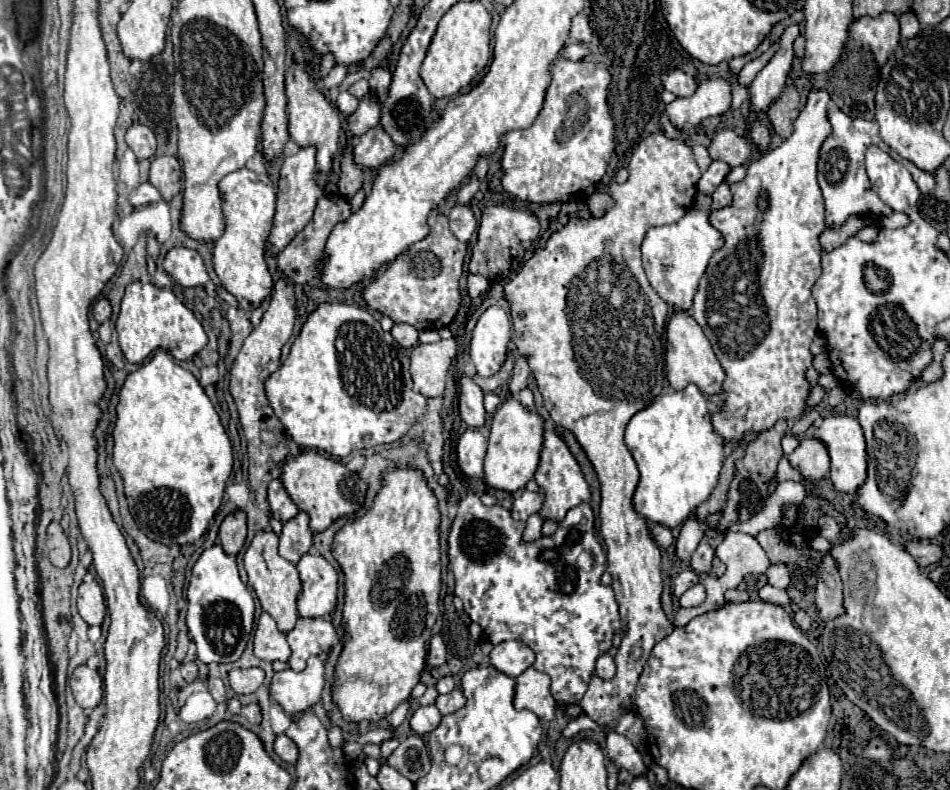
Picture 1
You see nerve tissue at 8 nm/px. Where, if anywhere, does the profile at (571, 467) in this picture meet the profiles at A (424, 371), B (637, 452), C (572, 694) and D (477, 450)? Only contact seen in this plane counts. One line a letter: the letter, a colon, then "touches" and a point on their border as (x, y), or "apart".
A: apart
B: apart
C: touches (572, 508)
D: apart

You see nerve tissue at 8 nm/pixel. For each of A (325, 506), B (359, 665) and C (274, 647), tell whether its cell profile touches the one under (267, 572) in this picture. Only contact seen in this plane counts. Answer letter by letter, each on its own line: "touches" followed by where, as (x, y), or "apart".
A: apart
B: apart
C: touches (275, 622)

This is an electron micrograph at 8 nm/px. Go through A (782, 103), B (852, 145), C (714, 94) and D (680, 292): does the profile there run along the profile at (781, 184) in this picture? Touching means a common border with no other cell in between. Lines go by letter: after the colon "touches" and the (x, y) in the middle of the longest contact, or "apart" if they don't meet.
A: touches (793, 123)
B: touches (817, 163)
C: apart
D: touches (710, 258)

